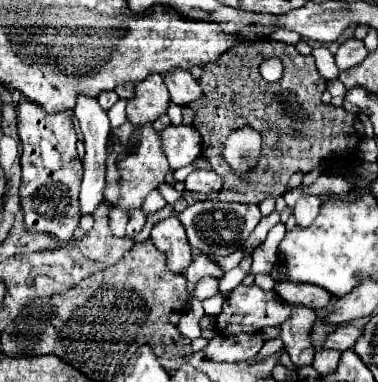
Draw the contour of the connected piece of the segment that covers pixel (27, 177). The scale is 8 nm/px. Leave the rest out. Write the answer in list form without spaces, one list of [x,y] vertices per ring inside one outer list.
[[[21,94],[19,106],[17,106],[17,130],[19,130],[19,140],[21,140],[21,168],[23,168],[23,178],[21,178],[21,210],[23,210],[23,220],[27,230],[33,232],[47,232],[55,236],[61,242],[69,242],[73,236],[73,230],[79,226],[81,210],[79,210],[79,186],[83,178],[83,168],[81,160],[77,156],[77,134],[73,126],[73,118],[69,110],[63,112],[45,112],[39,104],[27,100],[27,96]]]

